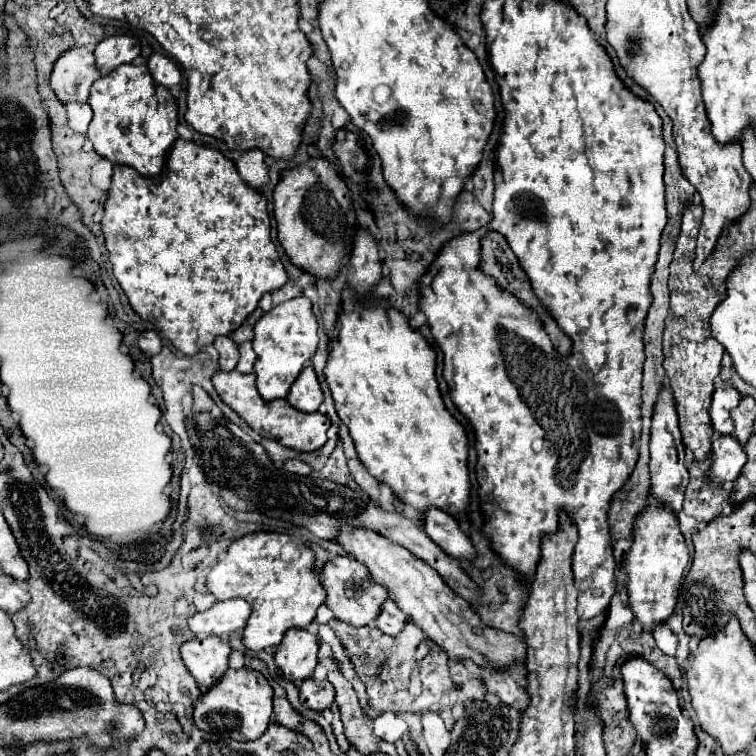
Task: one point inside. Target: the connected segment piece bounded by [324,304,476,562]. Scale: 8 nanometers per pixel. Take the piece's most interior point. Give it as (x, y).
(381, 374)

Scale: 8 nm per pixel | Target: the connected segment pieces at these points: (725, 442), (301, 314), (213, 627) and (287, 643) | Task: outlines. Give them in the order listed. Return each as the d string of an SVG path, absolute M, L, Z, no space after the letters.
M720 436L712 442L712 466L706 474L708 484L724 484L738 478L742 466L746 464L744 448L734 436Z
M292 298L284 304L278 304L266 312L254 326L254 352L258 356L254 372L258 376L258 392L264 400L286 398L292 382L304 368L304 364L314 356L318 346L318 320L312 312L308 298Z
M224 600L216 602L206 612L194 614L188 624L194 634L206 636L230 636L236 630L242 630L250 618L250 604L246 600Z
M290 628L274 654L276 668L292 682L310 678L318 664L318 644L318 638L308 630Z

